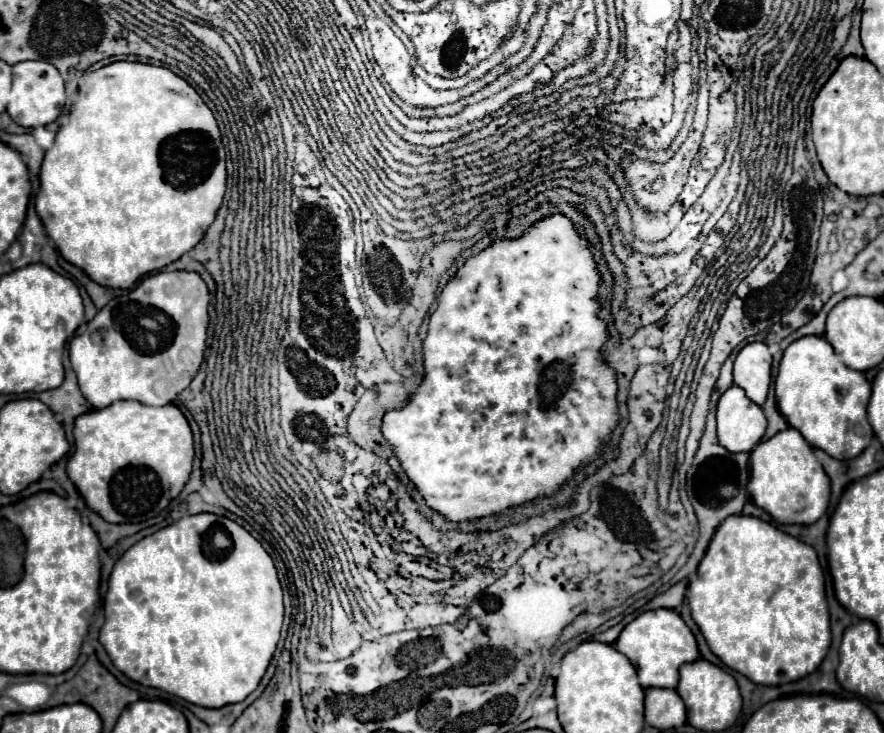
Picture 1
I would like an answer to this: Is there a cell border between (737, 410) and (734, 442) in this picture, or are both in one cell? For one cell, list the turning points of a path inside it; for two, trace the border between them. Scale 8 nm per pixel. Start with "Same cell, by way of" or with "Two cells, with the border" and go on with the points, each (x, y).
Same cell, by way of (732, 426)

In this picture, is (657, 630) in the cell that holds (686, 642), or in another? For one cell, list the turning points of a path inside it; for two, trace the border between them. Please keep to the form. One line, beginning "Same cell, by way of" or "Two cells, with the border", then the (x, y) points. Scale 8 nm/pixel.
Same cell, by way of (672, 635)

